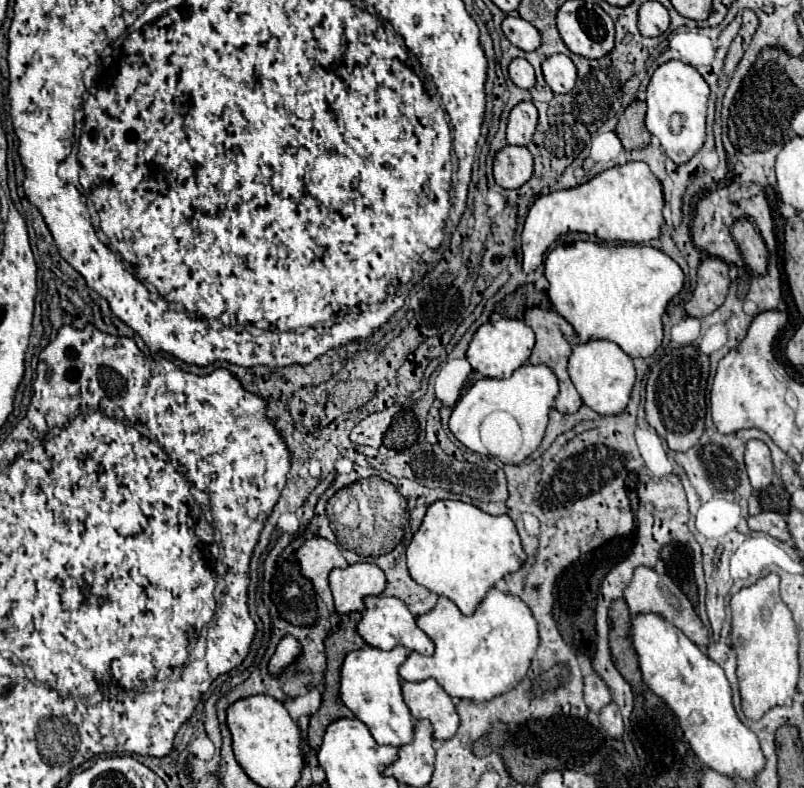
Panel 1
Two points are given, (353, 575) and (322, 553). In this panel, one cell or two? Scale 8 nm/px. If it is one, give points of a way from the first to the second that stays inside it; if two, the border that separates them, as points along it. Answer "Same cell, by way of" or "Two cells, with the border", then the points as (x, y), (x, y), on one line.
Two cells, with the border (335, 612), (333, 596), (329, 585), (329, 575), (332, 570), (335, 570), (336, 568), (347, 568), (349, 565)

